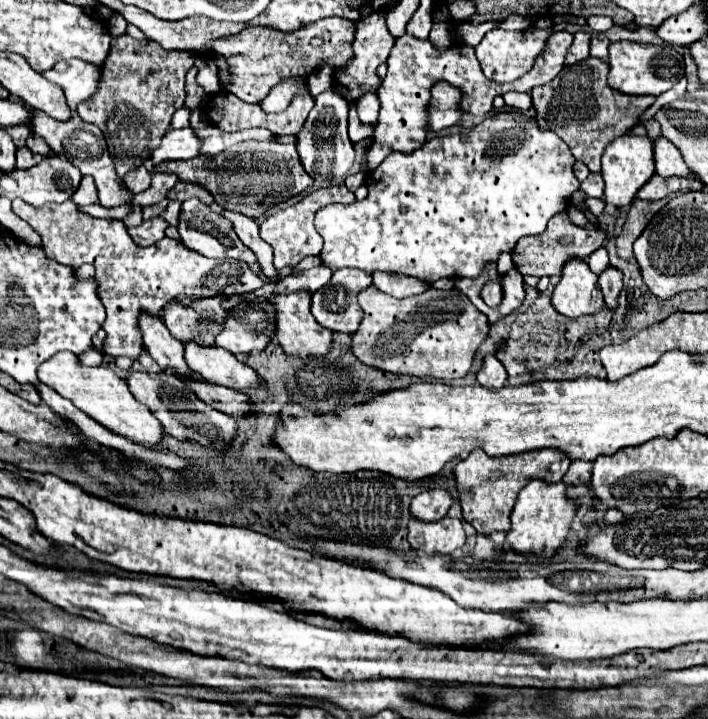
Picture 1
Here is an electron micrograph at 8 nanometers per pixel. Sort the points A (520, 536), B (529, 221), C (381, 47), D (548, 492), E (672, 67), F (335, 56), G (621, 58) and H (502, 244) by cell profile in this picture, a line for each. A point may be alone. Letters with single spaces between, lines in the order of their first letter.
A D
B H
C
E G
F

